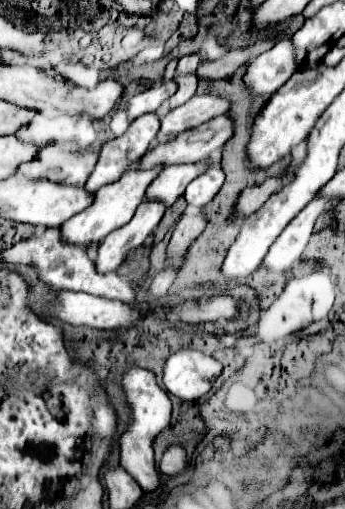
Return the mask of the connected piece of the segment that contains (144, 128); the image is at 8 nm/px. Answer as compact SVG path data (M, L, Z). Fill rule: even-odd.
M147 113L137 117L121 137L105 143L99 153L99 161L85 183L85 191L95 197L95 191L99 191L103 185L121 179L121 175L129 171L149 149L157 129L159 117L155 113Z

